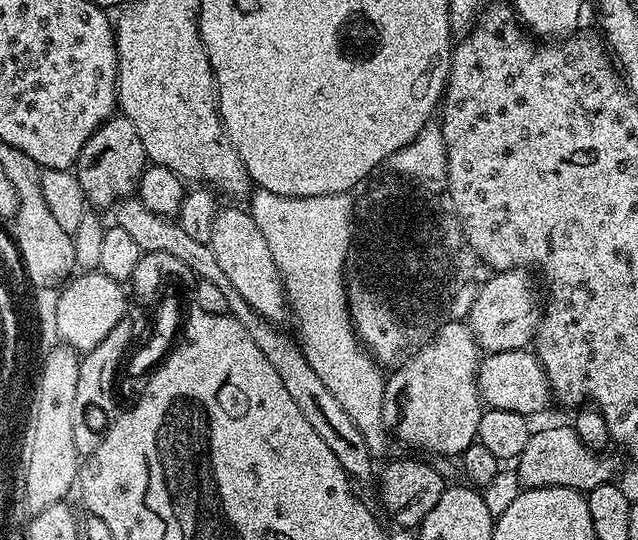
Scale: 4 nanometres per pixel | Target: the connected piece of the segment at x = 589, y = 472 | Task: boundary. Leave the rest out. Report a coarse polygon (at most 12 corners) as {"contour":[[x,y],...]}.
{"contour":[[575,427],[533,431],[514,467],[524,488],[587,494],[615,477]]}

